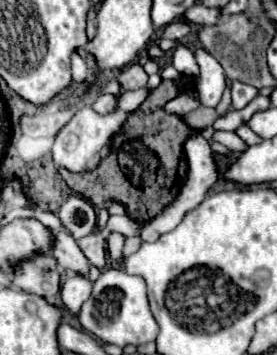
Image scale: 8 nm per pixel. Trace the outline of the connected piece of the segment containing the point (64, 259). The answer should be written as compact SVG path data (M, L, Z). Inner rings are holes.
M52 231L52 235L56 237L56 239L52 239L52 255L58 259L58 263L68 271L86 275L90 263L84 257L82 249L78 247L76 239L72 239L72 235L68 235L68 231Z

